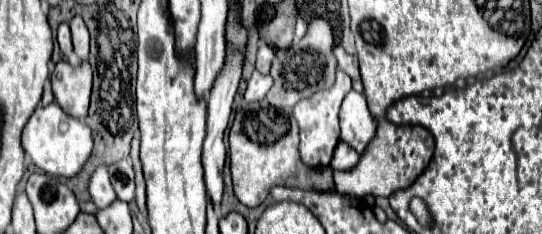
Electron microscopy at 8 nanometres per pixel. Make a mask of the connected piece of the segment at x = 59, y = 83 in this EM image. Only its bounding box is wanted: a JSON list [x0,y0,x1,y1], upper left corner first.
[51,61,93,119]

